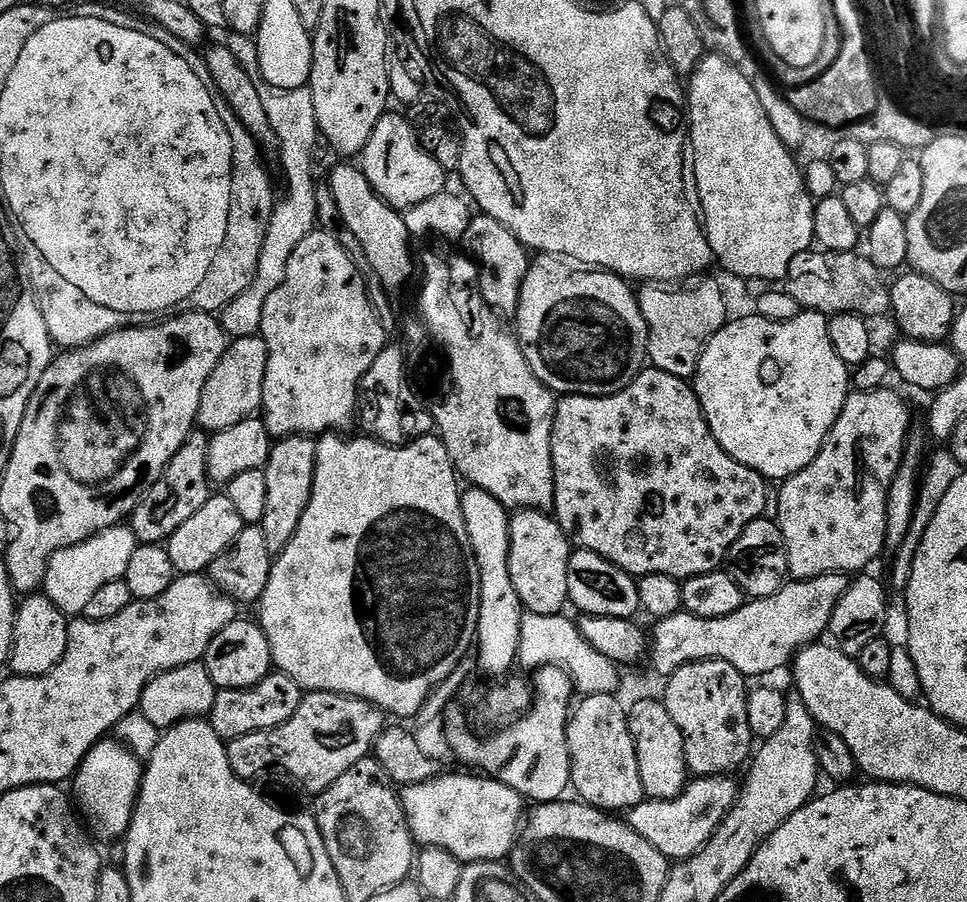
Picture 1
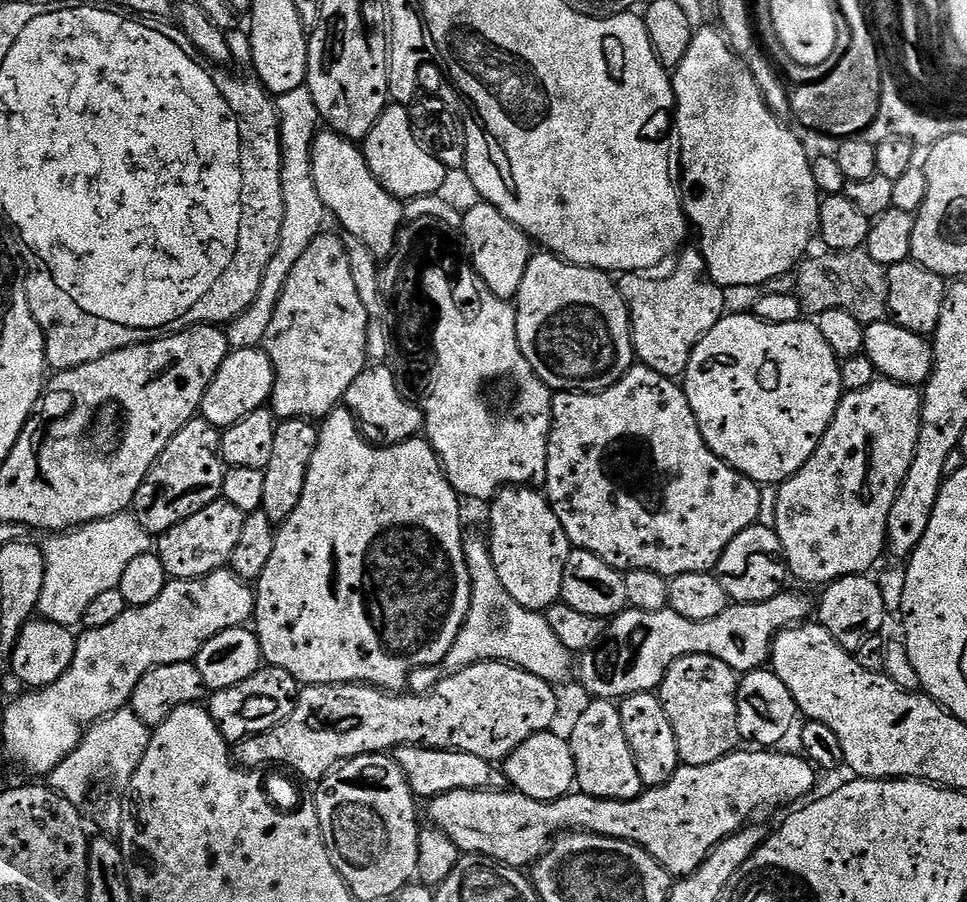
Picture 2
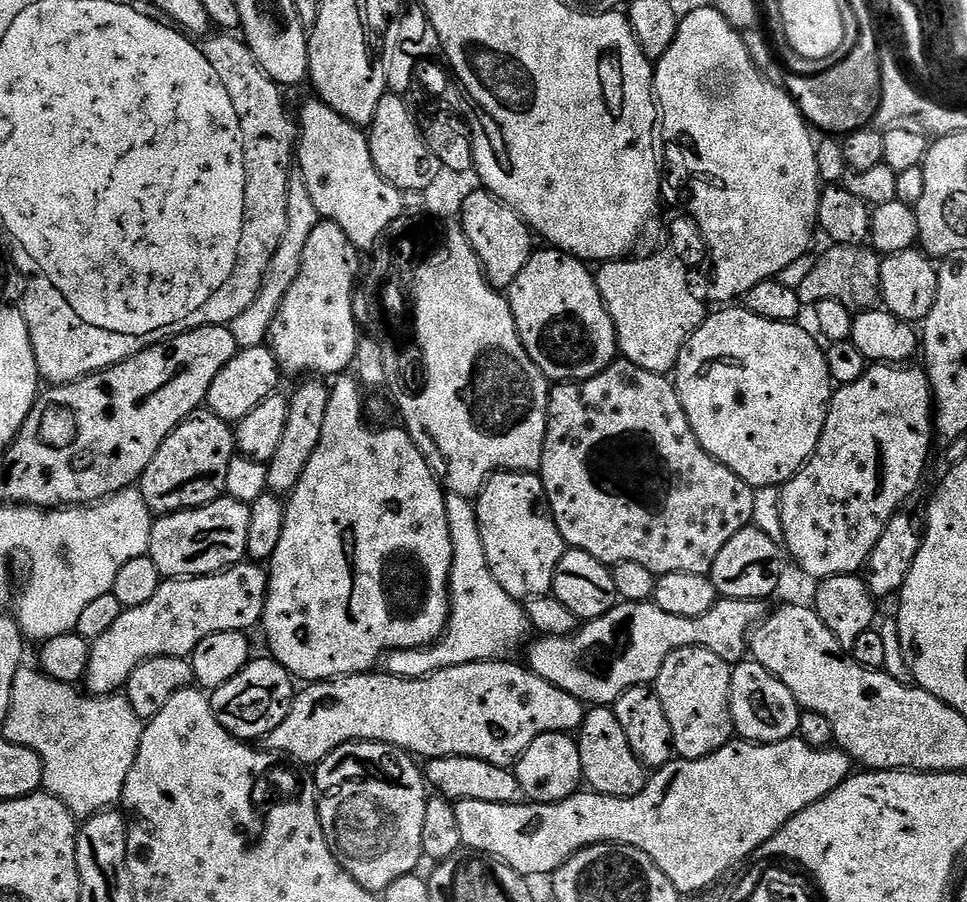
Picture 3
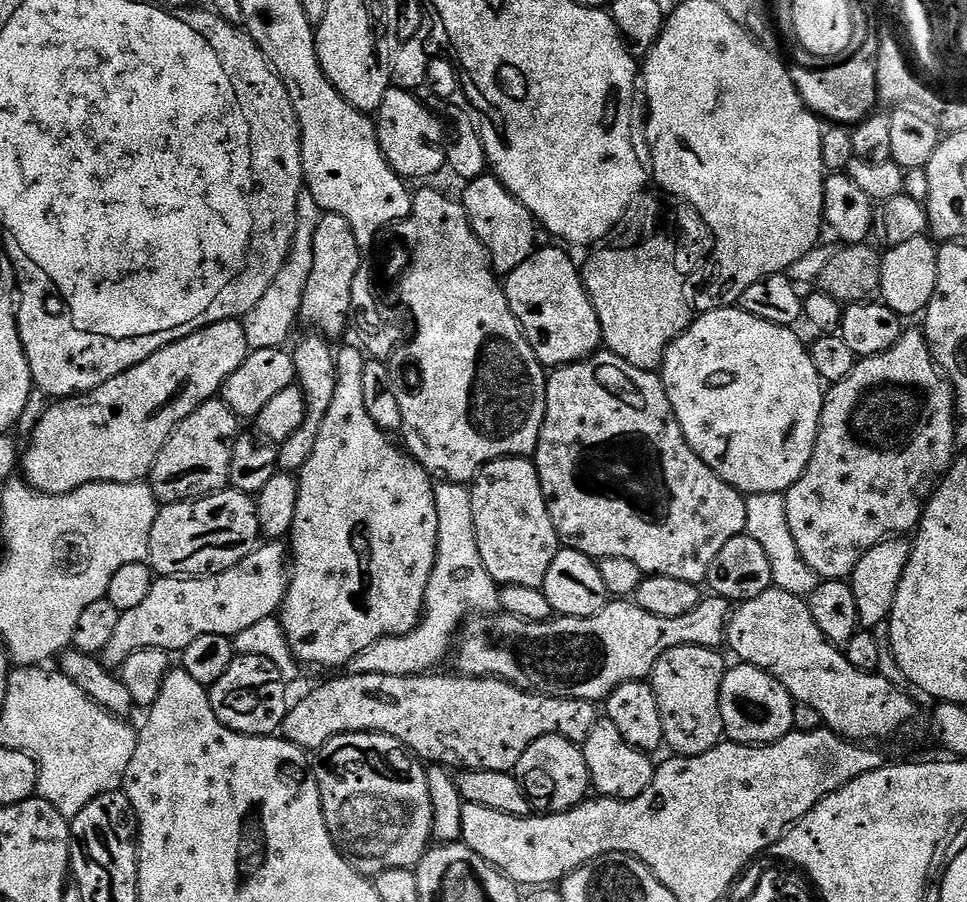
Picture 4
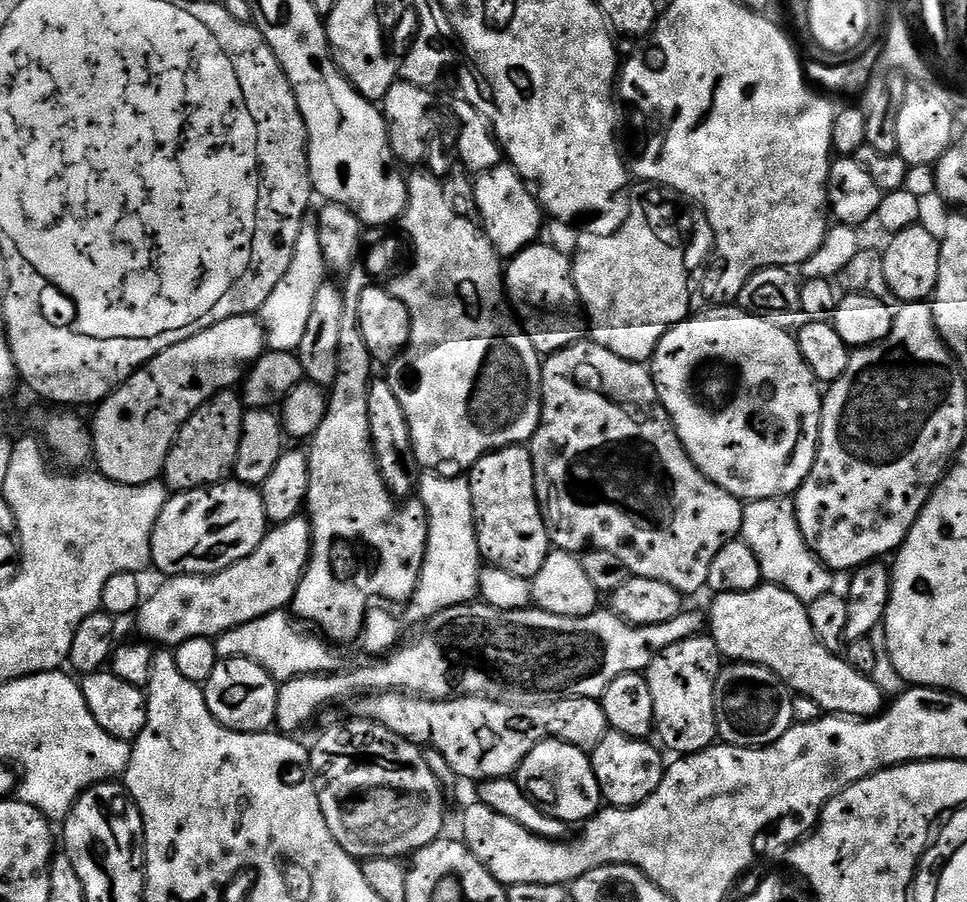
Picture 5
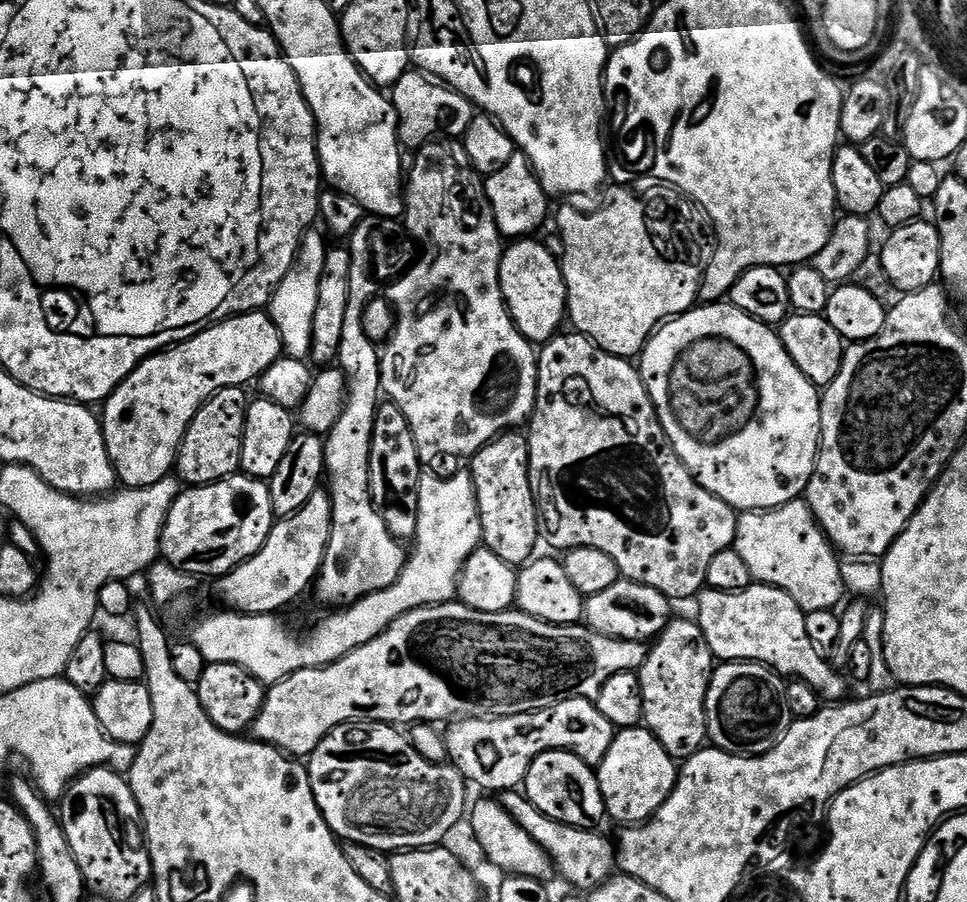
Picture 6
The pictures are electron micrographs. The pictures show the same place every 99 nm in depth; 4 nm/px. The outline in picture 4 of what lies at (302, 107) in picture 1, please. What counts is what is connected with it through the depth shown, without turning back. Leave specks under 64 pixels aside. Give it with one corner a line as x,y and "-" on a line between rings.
306,190
301,192
296,211
296,236
292,240
292,249
288,251
288,261
282,266
282,270
278,270
278,278
270,282
270,290
262,294
258,306
254,306
254,310
250,310
242,318
249,349
284,348
296,324
298,325
302,296
310,278
310,270
314,266
314,230
318,230
321,215
322,210
318,202
314,202
314,194

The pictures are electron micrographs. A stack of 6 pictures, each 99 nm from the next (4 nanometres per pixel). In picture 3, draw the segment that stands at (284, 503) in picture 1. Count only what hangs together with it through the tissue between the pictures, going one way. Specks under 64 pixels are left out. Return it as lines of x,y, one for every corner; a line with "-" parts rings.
308,378
301,384
304,385
296,393
291,393
286,431
282,434
282,443
278,445
274,458
268,464
268,491
281,498
287,497
298,486
302,470
306,470
306,462
310,462
314,450
318,450
318,442
322,438
322,422
326,422
329,385
320,378

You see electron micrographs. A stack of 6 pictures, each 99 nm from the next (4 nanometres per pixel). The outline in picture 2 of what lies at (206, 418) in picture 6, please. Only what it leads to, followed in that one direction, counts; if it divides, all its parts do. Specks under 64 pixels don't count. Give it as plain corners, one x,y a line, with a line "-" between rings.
194,418
190,422
186,422
186,426
182,426
182,430
178,430
178,434
174,434
174,438
170,438
166,450
162,450
162,454
158,454
154,466
150,466
142,486
137,490
134,501
136,520
147,530
149,536
153,538
163,536
165,532
178,526
178,522
186,522
186,518
198,514
198,510
210,506
223,497
226,465
220,454
221,435
221,429
216,428
210,422
206,422
202,418

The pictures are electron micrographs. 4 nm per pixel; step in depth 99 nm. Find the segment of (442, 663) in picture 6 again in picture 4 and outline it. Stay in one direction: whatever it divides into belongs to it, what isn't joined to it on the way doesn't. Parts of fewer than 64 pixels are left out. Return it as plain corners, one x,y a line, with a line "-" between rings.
715,594
705,595
700,604
694,606
690,614
682,614
682,618
658,618
658,614
650,614
624,598
613,599
597,616
590,618
562,616
532,624
507,614
478,614
469,619
458,633
454,652
455,671
462,676
491,676
513,684
524,692
535,692
537,696
604,702
612,691
626,682
647,681
658,658
670,650
687,644
699,648
723,649
729,619
729,601

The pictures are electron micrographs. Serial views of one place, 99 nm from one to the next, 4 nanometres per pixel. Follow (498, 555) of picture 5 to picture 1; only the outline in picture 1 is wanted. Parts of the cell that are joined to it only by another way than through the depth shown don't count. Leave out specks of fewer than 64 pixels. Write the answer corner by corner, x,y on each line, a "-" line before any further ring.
525,508
511,513
508,521
508,566
510,582
521,605
534,614
558,616
569,607
568,567
574,545
547,512

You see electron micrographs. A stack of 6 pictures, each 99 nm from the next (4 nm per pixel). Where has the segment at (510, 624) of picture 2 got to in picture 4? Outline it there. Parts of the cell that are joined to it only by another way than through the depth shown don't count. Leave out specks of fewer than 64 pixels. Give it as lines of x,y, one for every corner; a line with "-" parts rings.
440,482
435,485
438,506
438,550
430,582
426,586
424,614
420,625
404,636
387,636
346,665
349,676
382,674
383,676
419,676
433,671
435,664
451,653
462,625
473,614
492,614
500,608
500,588
490,578
478,554
474,534
472,494
465,485

